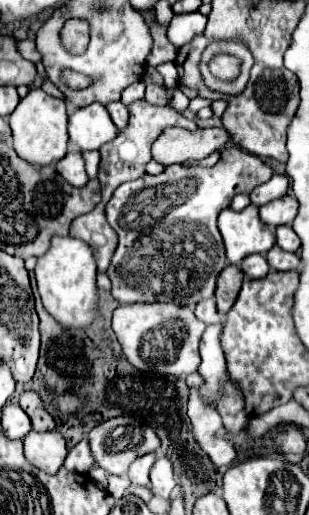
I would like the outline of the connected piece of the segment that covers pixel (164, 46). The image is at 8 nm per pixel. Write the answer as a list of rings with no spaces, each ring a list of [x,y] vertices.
[[[153,19],[149,23],[149,31],[151,31],[151,37],[153,37],[153,49],[147,57],[147,65],[157,67],[161,63],[175,61],[177,47],[167,39],[167,25],[161,25],[157,19]]]

